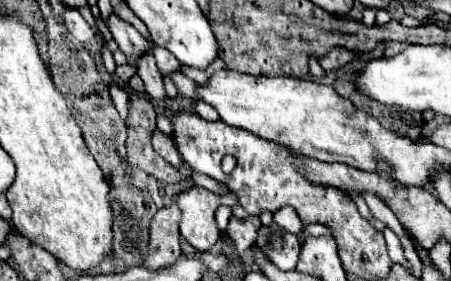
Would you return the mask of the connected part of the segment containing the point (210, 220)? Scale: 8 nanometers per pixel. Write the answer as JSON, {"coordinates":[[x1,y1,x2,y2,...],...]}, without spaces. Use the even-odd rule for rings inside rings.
{"coordinates":[[191,186,177,198,181,208,181,236,199,252,207,252,219,240,219,228,215,222,215,210,219,204,237,206,237,196,227,190,225,194,213,194,205,188]]}

